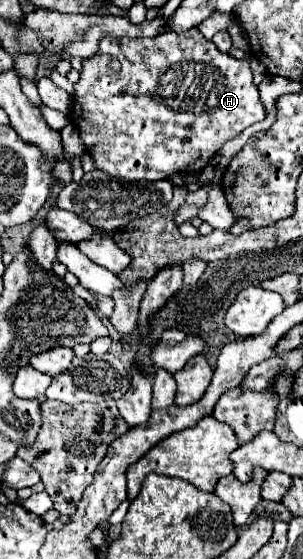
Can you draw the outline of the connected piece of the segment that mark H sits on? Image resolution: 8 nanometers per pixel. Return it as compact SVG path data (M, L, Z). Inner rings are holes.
M193 27L185 33L161 33L151 39L137 37L129 41L125 37L125 41L117 41L103 37L101 49L89 61L83 61L81 79L75 83L71 117L95 169L129 181L159 181L175 173L197 173L207 167L223 143L261 121L265 109L249 63L221 53Z

